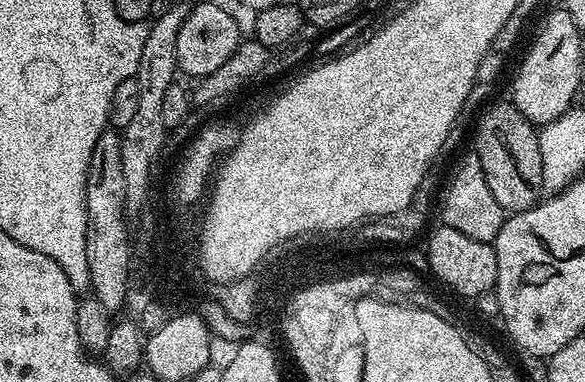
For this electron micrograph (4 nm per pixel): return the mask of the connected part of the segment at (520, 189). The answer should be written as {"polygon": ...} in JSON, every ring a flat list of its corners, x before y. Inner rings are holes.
{"polygon":[[509,100,498,101,483,111,472,149,478,154,480,167,484,167,484,179,488,179,496,203,500,203,507,214,522,213,538,204,544,193,544,163,540,163,538,129]]}

